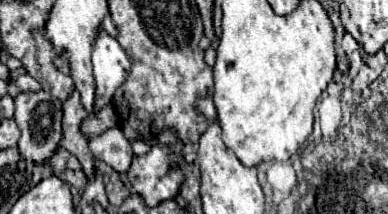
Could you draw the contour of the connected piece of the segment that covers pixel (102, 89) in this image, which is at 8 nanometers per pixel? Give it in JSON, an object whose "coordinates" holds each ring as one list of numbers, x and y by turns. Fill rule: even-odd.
{"coordinates":[[104,28,98,30,92,50,92,66,96,80,96,108,102,108,112,100,114,90,126,80,130,72,130,60]]}

